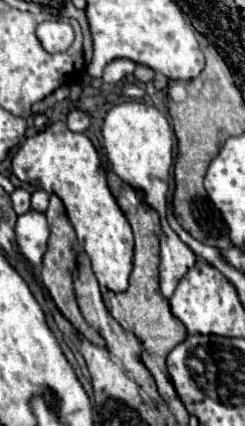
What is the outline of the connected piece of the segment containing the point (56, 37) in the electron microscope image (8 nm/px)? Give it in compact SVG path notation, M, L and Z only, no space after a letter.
M45 21L37 27L37 37L45 51L61 53L73 43L73 27L61 21Z

